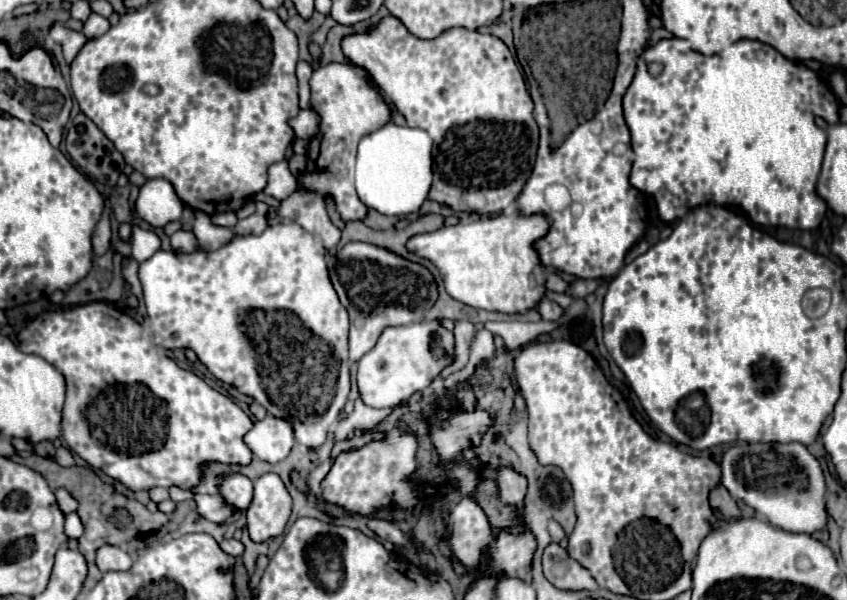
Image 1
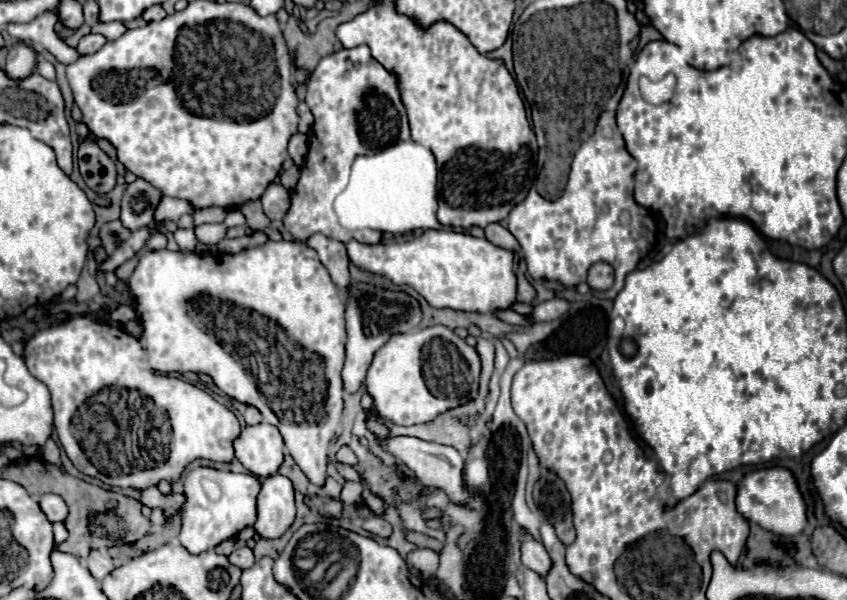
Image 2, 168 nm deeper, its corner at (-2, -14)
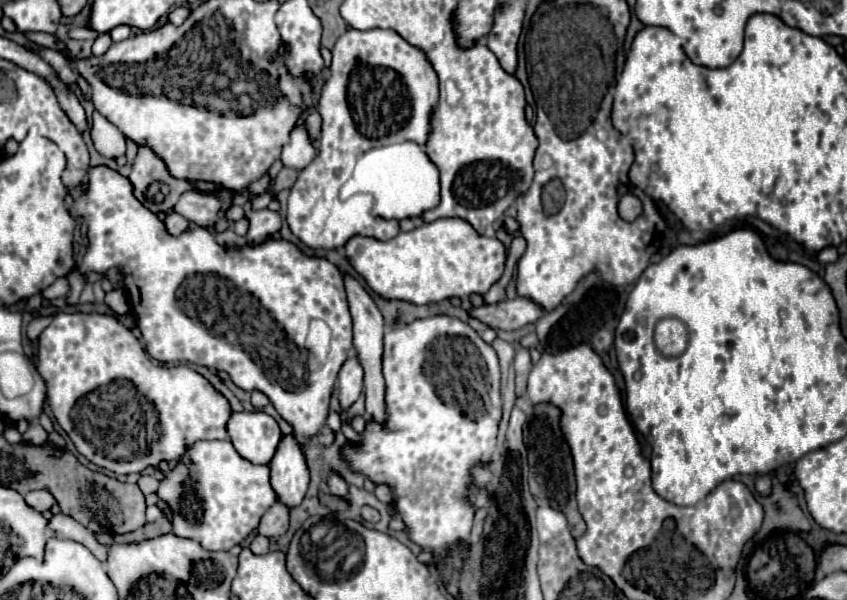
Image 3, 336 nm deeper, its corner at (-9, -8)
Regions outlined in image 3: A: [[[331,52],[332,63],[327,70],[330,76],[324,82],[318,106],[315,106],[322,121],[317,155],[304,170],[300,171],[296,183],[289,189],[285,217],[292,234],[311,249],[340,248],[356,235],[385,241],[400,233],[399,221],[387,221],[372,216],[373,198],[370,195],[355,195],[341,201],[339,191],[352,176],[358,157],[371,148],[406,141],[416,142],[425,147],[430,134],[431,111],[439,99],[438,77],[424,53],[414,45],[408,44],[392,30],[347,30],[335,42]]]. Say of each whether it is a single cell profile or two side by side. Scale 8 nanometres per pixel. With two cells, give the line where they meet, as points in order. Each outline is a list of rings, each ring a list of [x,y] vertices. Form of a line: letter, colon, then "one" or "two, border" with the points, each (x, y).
A: one

